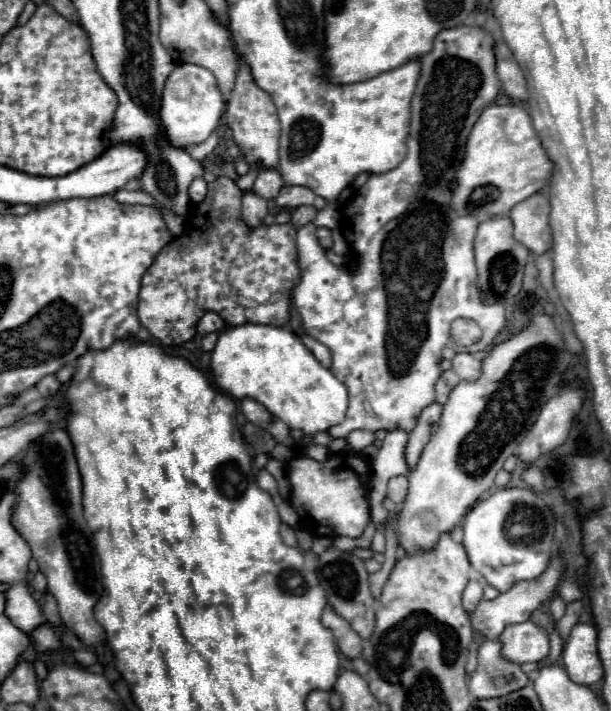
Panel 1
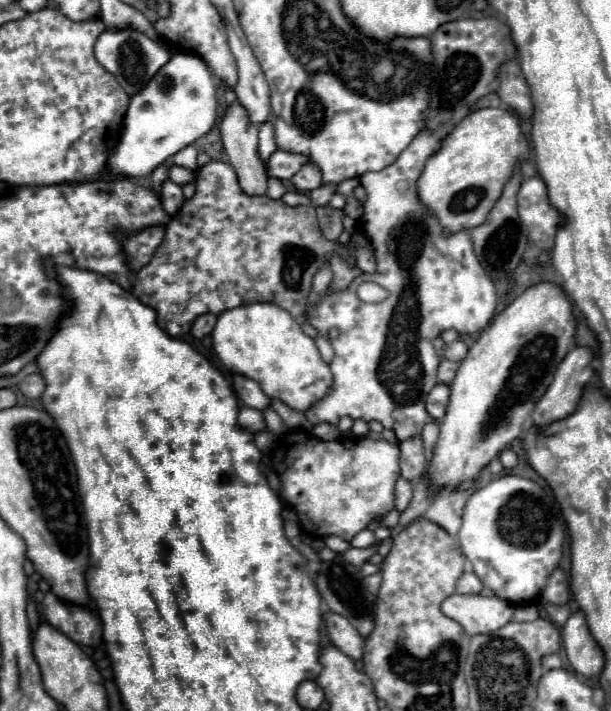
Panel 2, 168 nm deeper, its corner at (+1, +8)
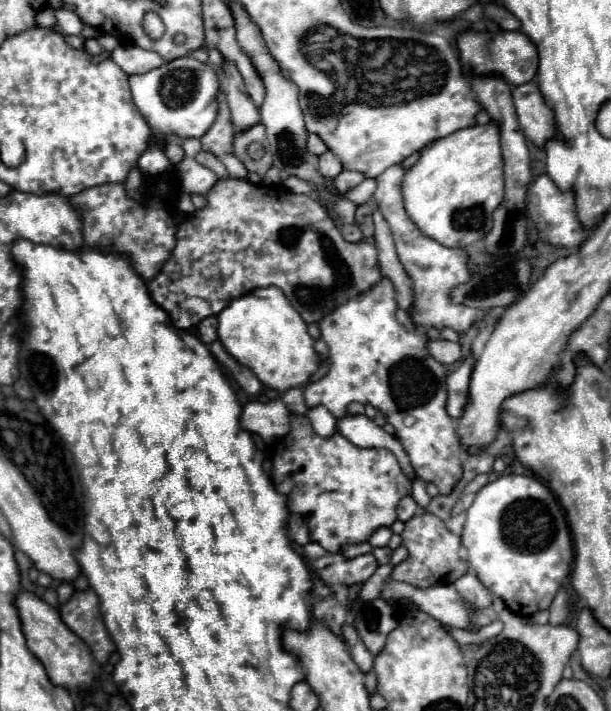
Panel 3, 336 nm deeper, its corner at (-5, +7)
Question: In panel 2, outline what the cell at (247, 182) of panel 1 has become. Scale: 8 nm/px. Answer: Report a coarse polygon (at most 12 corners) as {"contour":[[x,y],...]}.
{"contour":[[273,125],[259,129],[259,157],[267,161],[277,145],[273,141]]}

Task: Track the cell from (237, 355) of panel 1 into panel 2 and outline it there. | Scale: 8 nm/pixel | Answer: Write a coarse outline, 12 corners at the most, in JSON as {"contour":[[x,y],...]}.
{"contour":[[277,305],[219,315],[227,371],[305,413],[333,389],[315,341]]}

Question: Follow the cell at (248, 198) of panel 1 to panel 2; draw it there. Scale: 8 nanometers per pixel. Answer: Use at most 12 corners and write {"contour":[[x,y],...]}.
{"contour":[[233,103],[221,139],[239,185],[265,195],[265,163],[257,155],[259,129]]}

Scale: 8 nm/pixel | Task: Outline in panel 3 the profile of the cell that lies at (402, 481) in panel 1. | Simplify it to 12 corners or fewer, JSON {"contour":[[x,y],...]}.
{"contour":[[411,496],[403,498],[397,506],[401,522],[417,514],[417,504]]}

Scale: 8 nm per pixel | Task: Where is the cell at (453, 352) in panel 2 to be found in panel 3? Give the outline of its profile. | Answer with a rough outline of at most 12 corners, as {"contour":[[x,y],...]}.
{"contour":[[441,338],[429,340],[427,350],[439,364],[461,360],[461,346]]}

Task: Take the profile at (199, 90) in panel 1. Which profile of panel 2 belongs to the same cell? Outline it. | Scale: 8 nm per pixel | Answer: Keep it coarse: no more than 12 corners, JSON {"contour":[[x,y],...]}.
{"contour":[[177,53],[131,97],[109,177],[145,177],[205,135],[217,89]]}

